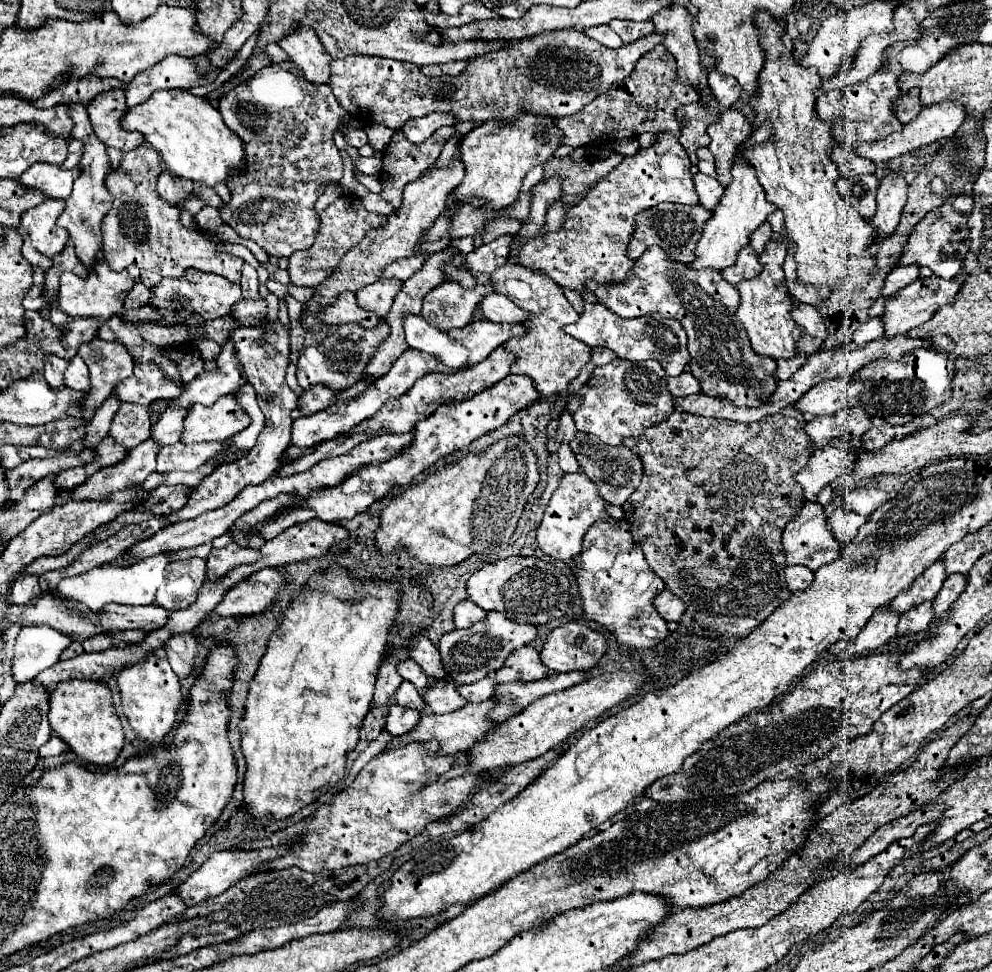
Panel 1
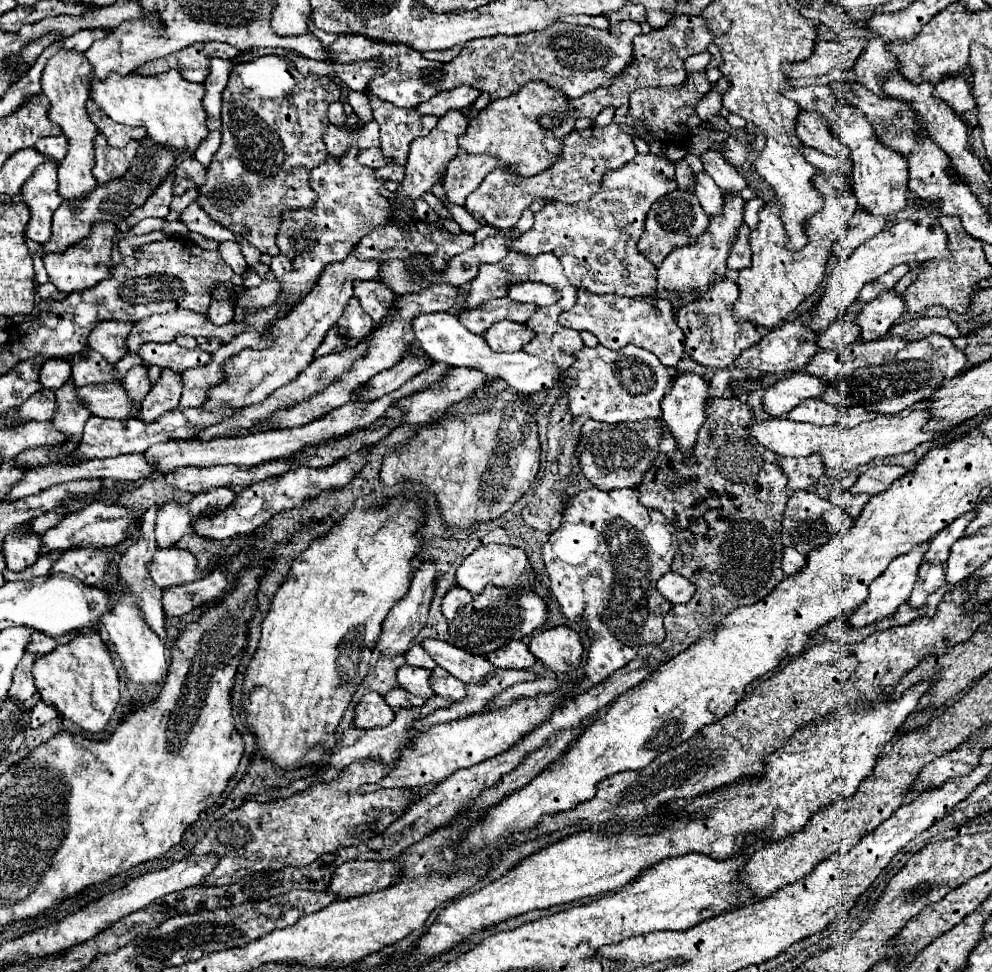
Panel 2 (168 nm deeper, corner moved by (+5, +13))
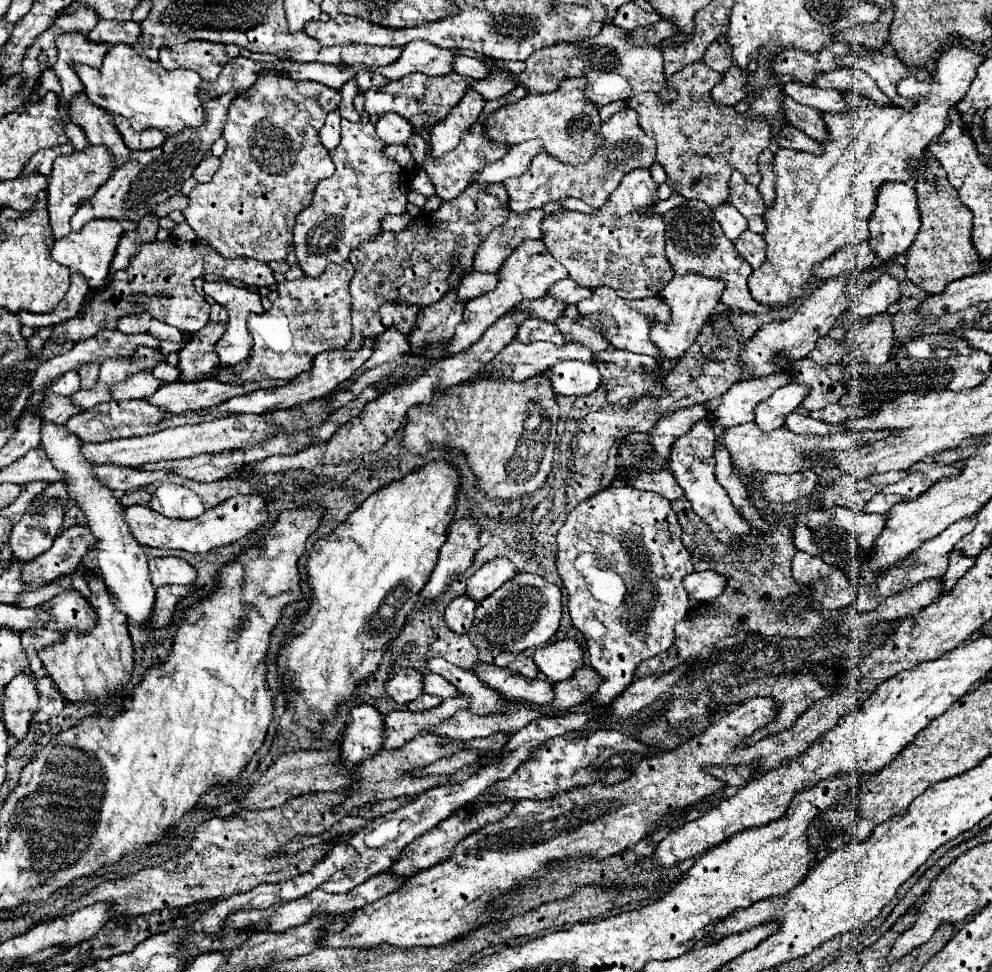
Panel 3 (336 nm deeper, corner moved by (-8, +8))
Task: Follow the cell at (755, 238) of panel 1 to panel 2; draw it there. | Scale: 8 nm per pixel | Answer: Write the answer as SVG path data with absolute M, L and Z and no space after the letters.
M752 198L746 202L744 206L744 222L754 228L754 224L758 224L758 210L764 206L764 202L760 198Z

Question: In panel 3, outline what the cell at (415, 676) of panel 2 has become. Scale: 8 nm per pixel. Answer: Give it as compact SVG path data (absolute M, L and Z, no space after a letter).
M401 669L387 681L387 695L397 703L409 703L421 697L425 693L421 685L421 675L423 673L417 669Z

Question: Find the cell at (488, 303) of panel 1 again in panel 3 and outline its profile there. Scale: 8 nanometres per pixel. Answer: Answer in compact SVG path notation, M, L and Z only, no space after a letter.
M563 279L563 281L555 283L555 285L549 289L547 297L555 297L555 299L561 299L563 303L571 305L571 303L579 303L581 299L587 299L591 293L593 293L591 289L579 287L579 285L577 285L575 281L571 281L571 279Z

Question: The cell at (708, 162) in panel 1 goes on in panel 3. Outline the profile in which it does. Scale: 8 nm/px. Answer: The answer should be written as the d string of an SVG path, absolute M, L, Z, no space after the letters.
M737 171L731 173L729 189L731 189L729 201L747 219L749 229L755 233L763 233L765 231L765 221L763 221L765 205L763 205L763 197L761 197L759 189L755 185L749 185L745 181L745 177L741 177L741 173L737 173Z

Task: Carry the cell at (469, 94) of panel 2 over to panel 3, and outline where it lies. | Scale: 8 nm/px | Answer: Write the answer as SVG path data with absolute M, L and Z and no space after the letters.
M491 73L489 77L485 77L481 81L473 81L469 85L469 89L477 91L485 101L489 101L489 99L497 99L497 97L507 95L511 89L515 89L515 83L501 77L499 73Z

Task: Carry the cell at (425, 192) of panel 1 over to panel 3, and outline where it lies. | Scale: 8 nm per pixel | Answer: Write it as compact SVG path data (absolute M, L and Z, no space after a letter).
M467 91L465 97L451 109L445 121L437 123L431 131L431 157L443 157L445 153L453 151L457 143L461 143L463 133L469 131L479 119L485 101L475 91Z

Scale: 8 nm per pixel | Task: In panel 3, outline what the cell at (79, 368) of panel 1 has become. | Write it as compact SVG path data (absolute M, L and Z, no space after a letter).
M135 373L129 375L125 381L113 385L113 399L125 401L125 399L143 399L155 393L155 389L161 385L151 373Z

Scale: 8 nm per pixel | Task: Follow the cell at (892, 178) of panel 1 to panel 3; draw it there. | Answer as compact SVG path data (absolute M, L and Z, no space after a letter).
M863 241L859 245L843 247L841 251L833 253L833 257L819 263L813 269L813 279L823 281L823 279L837 277L841 273L857 273L857 271L871 267L873 263L875 263L875 253L871 249L869 241Z

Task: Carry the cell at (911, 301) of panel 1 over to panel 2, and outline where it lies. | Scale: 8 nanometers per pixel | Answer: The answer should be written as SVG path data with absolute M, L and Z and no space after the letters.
M886 292L884 296L878 296L876 300L864 304L854 320L860 326L860 340L870 342L886 336L902 312L904 300L894 292Z

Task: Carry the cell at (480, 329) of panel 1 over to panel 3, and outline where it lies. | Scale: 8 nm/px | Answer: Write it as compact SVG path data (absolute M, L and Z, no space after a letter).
M541 297L535 301L521 301L521 305L517 305L515 311L525 311L525 313L529 313L529 317L537 317L541 321L553 323L565 307L567 305L563 301L557 301L553 297Z

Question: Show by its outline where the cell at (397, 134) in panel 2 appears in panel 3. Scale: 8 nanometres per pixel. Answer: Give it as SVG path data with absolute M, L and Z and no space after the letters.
M411 73L409 77L403 77L401 81L387 83L379 91L369 89L365 91L365 111L369 115L385 115L385 113L397 113L401 115L415 133L421 133L421 129L431 129L437 121L443 121L451 109L461 101L467 87L473 83L473 79L457 73L441 75L441 77L429 77L425 73Z

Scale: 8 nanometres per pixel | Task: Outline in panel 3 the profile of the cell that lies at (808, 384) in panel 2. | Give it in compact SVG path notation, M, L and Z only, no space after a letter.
M791 383L791 385L785 385L781 389L777 389L777 393L773 393L767 401L757 405L755 423L763 431L781 429L785 425L785 417L793 409L797 409L807 395L809 395L809 387L799 385L799 383Z

